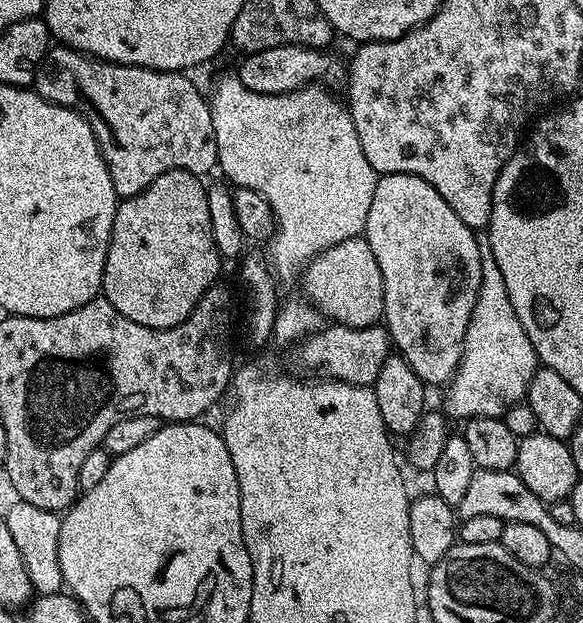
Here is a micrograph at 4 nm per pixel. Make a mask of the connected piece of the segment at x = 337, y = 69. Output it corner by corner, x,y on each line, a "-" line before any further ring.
309,46
266,48
262,52
244,54
241,57
238,77
243,86
250,88
250,92
263,94
289,94
295,90
311,87
313,84
327,84
332,87
340,82
341,85
346,78
345,63
343,61
340,63
334,55
328,53
332,52
327,49
315,50

